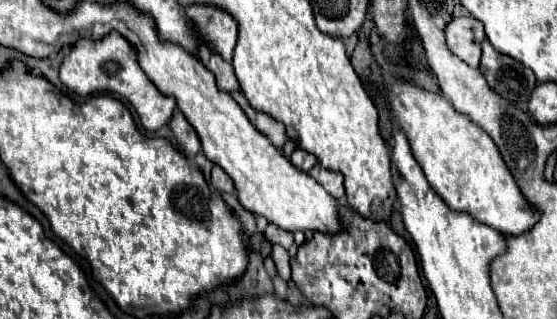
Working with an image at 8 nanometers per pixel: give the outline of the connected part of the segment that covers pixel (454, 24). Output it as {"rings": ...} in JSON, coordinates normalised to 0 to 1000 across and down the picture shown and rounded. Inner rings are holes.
{"rings":[[[813,53],[799,85],[799,129],[810,166],[817,166],[842,210],[860,210],[864,129],[871,122],[867,72],[853,53]]]}

